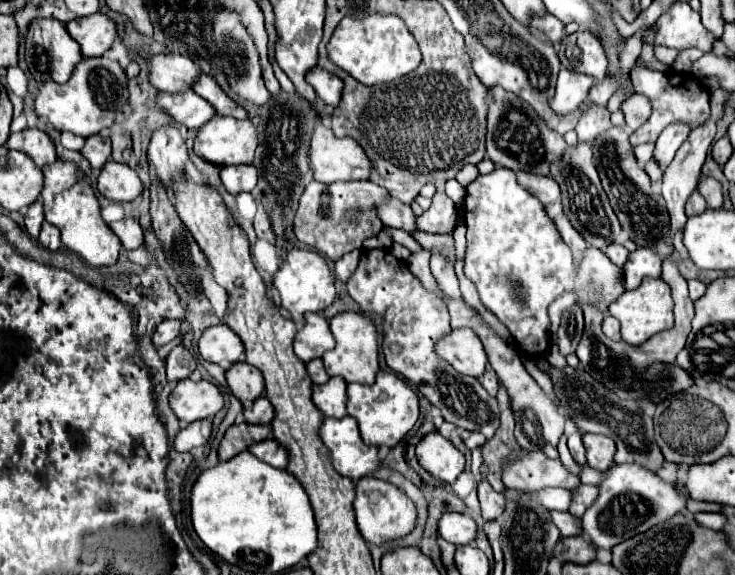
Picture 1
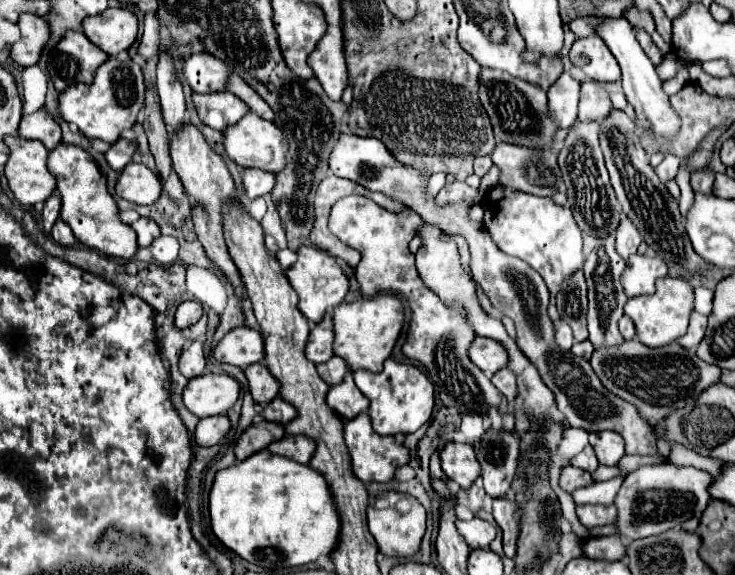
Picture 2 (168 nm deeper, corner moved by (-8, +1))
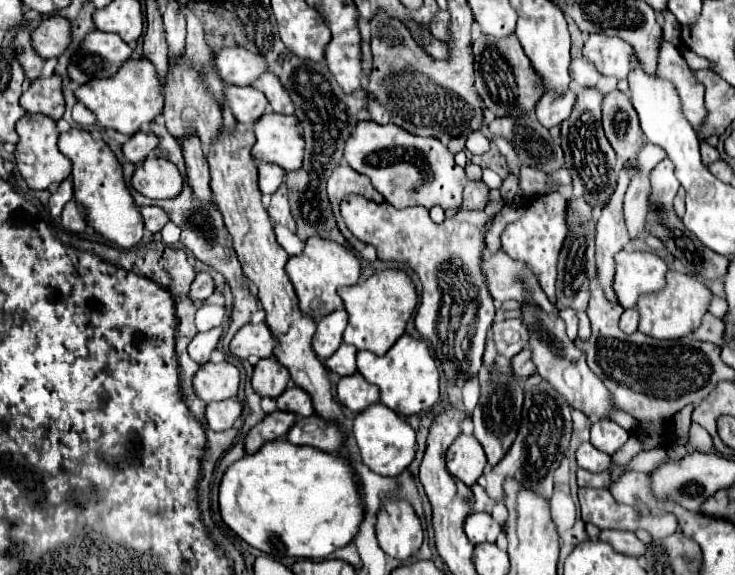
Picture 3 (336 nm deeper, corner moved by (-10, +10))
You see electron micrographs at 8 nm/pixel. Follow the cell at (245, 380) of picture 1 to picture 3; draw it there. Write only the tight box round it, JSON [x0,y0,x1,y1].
[252,358,290,398]

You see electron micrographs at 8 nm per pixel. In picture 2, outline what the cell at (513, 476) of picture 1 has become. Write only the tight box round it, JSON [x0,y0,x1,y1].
[560,465,594,493]

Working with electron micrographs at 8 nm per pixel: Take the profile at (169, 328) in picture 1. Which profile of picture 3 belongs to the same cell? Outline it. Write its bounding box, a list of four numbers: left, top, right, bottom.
[188,272,214,304]

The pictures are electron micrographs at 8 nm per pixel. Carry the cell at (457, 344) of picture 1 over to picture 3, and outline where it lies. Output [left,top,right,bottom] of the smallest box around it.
[490,320,526,358]

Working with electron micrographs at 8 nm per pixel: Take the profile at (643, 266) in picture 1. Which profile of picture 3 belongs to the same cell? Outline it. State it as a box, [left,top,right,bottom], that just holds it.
[614,250,668,308]

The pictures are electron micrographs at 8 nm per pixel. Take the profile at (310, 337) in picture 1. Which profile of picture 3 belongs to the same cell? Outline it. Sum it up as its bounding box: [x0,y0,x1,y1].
[312,308,348,360]

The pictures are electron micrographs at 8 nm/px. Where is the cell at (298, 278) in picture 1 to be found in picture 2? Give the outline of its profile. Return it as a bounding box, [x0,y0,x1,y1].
[286,245,350,323]

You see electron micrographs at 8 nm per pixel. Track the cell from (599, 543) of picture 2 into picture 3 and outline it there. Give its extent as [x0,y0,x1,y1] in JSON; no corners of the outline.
[598,530,646,558]

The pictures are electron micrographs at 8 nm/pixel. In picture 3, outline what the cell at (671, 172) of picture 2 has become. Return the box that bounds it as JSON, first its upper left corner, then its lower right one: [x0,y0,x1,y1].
[650,158,680,208]

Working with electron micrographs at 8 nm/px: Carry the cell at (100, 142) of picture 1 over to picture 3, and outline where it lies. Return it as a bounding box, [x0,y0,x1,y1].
[122,132,158,164]

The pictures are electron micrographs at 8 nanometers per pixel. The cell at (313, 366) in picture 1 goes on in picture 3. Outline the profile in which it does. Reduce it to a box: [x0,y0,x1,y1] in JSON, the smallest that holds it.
[326,344,356,376]

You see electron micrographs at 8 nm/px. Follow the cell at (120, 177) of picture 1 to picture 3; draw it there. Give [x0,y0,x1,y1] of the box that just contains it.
[132,156,182,198]

